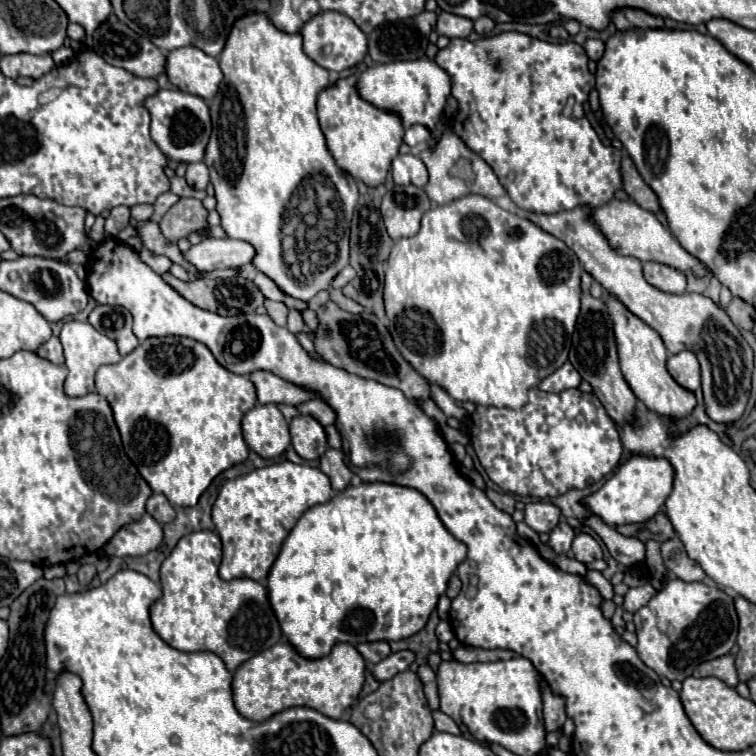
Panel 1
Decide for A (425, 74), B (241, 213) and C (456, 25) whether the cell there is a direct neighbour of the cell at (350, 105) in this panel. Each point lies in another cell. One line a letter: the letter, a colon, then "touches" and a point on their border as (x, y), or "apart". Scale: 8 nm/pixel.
A: touches (378, 106)
B: touches (325, 137)
C: apart

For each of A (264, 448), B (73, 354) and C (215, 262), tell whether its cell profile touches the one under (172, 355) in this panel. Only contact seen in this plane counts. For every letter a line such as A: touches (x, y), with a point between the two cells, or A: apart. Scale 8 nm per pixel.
A: touches (242, 430)
B: touches (103, 365)
C: apart

